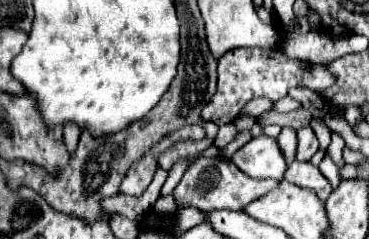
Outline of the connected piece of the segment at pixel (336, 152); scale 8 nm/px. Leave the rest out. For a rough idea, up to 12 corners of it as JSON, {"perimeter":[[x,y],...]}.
{"perimeter":[[332,132],[330,158],[338,168],[344,168],[344,140]]}

